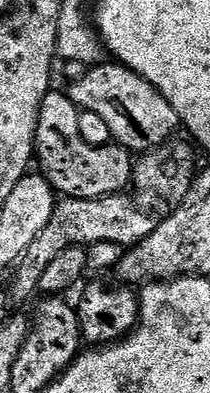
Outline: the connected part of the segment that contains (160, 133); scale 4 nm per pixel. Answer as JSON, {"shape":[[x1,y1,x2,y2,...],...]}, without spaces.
{"shape":[[106,60,99,65,92,65,83,78,73,79,69,85,72,104,76,104,79,110,98,113,108,123,113,141,125,150,151,150,179,133,176,108,172,108,172,104,168,104,168,100,164,100,164,96,160,96,160,92,152,88,148,80,120,62]]}

